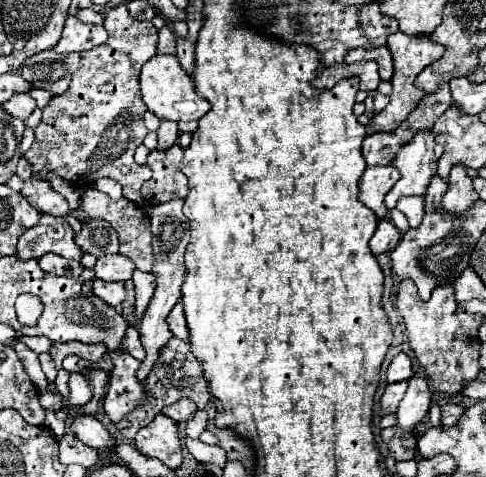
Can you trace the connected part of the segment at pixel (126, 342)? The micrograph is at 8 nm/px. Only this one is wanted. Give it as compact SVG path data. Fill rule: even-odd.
M133 326L127 328L127 334L125 334L125 338L121 340L119 350L131 354L131 356L137 358L137 360L143 360L145 350L143 350L143 346L141 346L141 340L139 340L139 332L137 332L137 328L133 328Z

